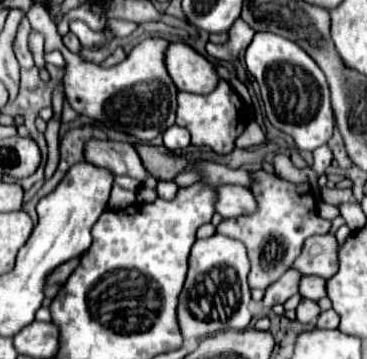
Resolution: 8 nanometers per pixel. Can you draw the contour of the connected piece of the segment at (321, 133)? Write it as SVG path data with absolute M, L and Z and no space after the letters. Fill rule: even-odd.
M257 33L245 51L247 71L261 87L261 99L269 123L291 135L301 151L315 151L329 141L333 133L333 109L329 85L319 65L293 41L275 33Z

